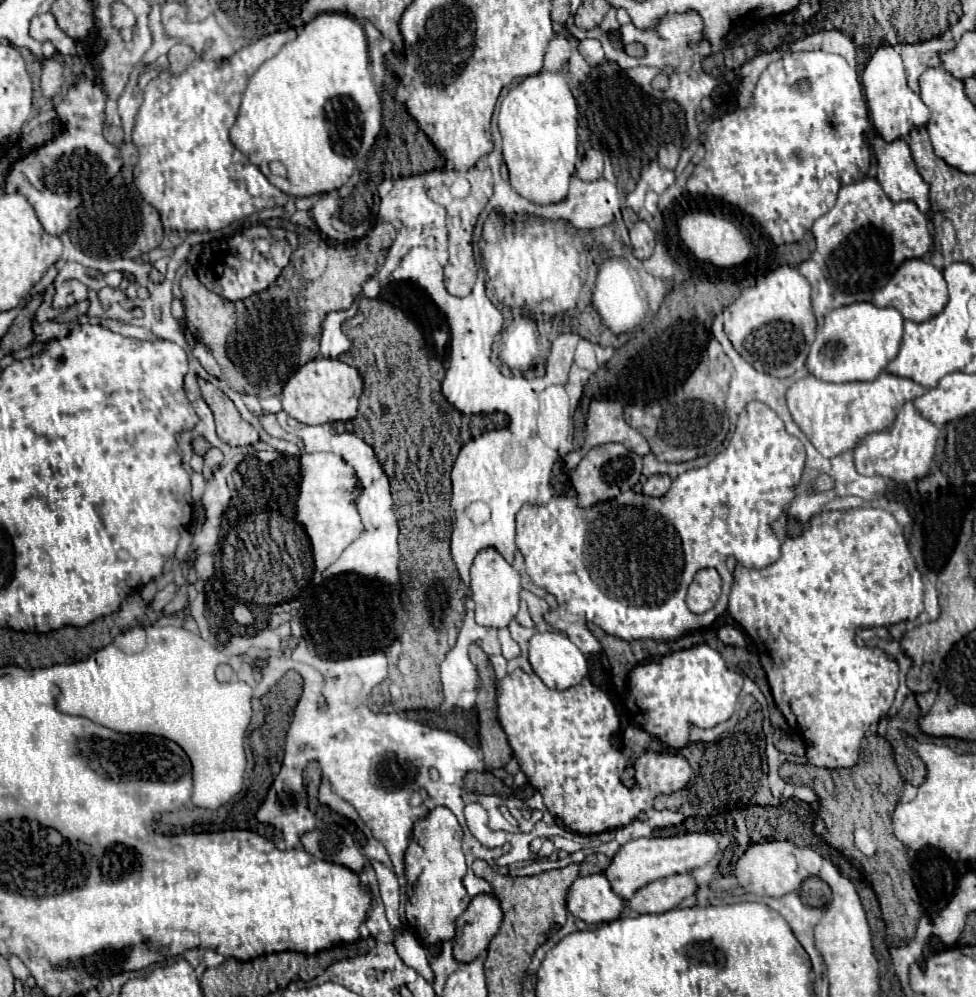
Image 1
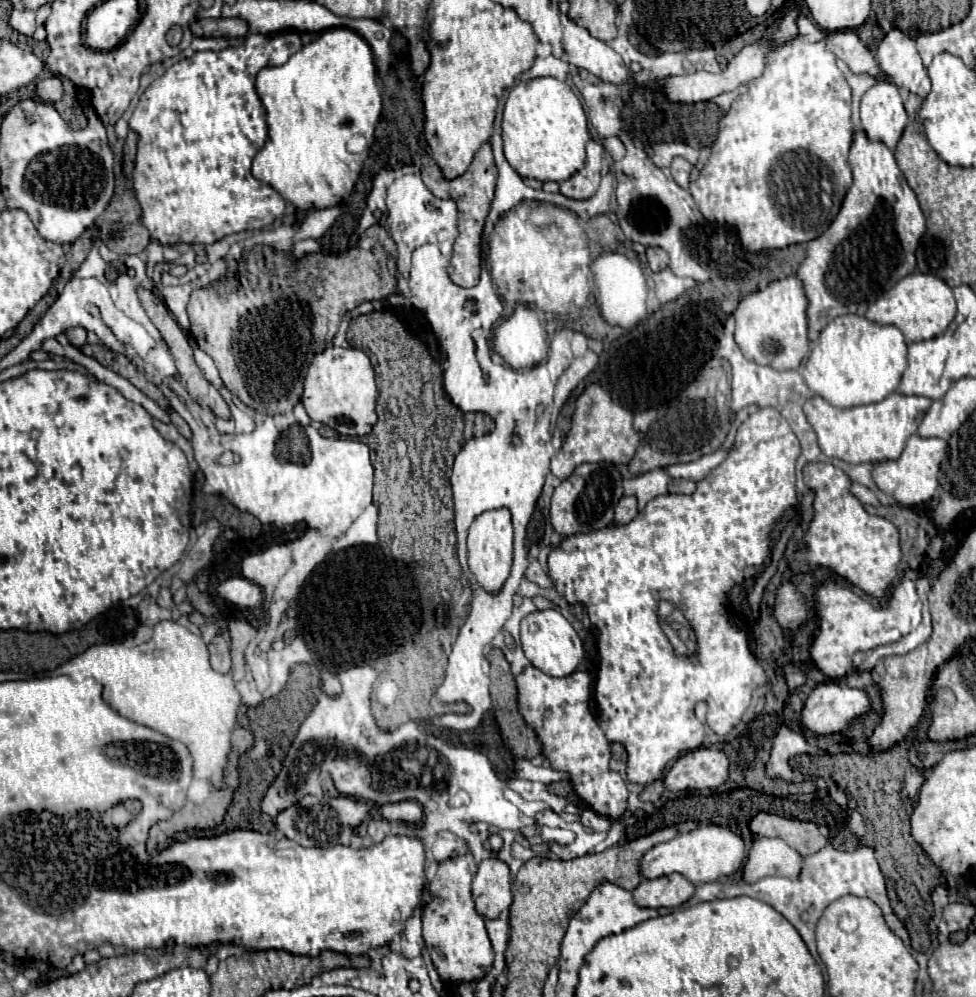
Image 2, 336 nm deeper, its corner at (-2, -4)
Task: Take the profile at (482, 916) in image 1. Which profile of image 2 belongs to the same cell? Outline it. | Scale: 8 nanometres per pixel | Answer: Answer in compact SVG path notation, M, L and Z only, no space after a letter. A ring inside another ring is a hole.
M498 859L482 861L474 875L472 897L476 911L484 919L498 919L502 913L506 913L512 903L508 865Z

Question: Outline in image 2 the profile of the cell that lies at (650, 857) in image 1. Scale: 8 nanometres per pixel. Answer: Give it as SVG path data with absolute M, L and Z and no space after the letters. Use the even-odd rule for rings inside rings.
M698 825L690 831L680 831L674 839L652 847L640 859L640 873L646 879L680 873L692 883L710 883L718 877L732 875L744 861L744 841L726 827L720 825Z

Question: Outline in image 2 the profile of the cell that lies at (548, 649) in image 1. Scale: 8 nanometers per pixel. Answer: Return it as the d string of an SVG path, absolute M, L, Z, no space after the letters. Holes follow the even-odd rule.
M554 609L534 611L522 619L520 625L520 643L528 661L550 677L568 677L572 675L584 657L584 647L574 627Z

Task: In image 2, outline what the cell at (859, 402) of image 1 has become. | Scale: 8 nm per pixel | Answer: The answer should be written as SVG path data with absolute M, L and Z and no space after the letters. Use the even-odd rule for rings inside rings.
M890 393L886 399L870 405L858 405L850 409L840 409L830 405L822 397L812 397L804 403L804 413L808 423L818 435L818 445L822 453L830 459L842 459L846 463L878 463L886 459L898 459L906 439L916 433L918 419L928 407L928 397Z

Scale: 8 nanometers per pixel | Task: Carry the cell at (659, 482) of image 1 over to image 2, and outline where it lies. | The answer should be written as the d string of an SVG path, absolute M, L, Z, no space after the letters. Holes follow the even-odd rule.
M622 497L618 501L618 507L616 507L616 515L614 515L614 521L618 525L624 525L624 523L630 523L638 513L638 501L636 497Z

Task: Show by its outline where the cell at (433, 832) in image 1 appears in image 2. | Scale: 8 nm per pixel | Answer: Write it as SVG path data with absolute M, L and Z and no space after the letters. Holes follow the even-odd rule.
M472 853L446 859L438 865L438 873L428 885L430 897L422 907L424 943L440 977L446 981L476 981L490 971L494 961L484 919L476 913L470 893L477 868Z

